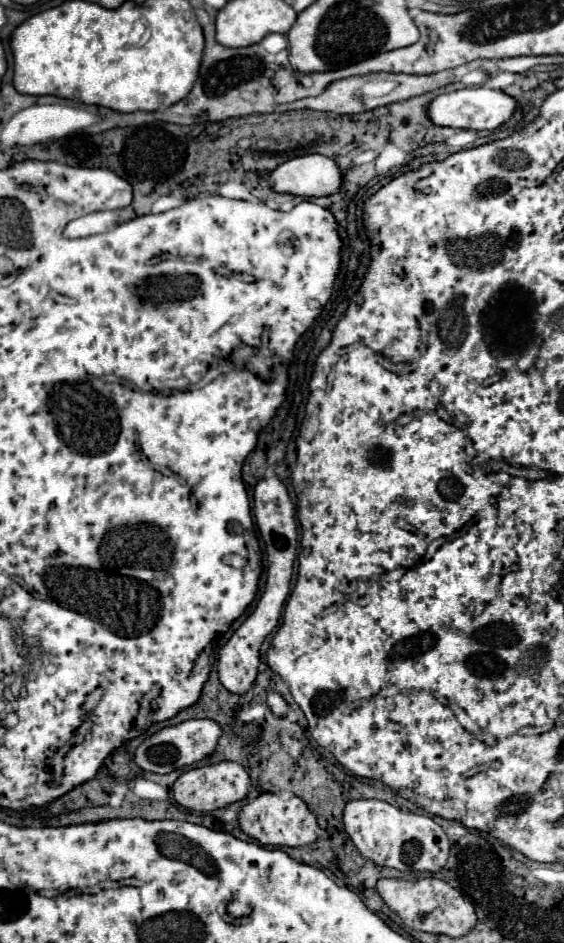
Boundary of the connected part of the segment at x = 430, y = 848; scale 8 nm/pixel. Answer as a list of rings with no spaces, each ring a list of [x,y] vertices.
[[[360,799],[344,807],[344,827],[356,849],[378,867],[390,867],[404,873],[438,873],[448,859],[450,841],[442,827],[426,815],[400,811],[386,801]]]

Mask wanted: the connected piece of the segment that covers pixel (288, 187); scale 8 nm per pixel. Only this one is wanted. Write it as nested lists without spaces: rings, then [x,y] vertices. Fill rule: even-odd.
[[[302,155],[266,173],[270,187],[278,193],[300,197],[326,197],[342,189],[344,179],[336,161],[324,155]]]

